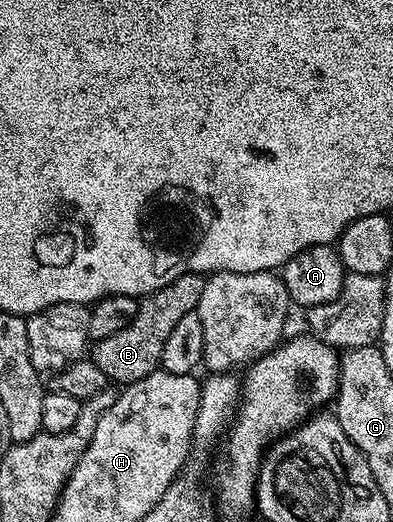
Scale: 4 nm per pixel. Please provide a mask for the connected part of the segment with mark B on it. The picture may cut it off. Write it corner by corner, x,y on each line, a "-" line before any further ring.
184,272
175,278
175,282
167,282
167,286
140,297
135,318
131,318
123,330
92,345
91,358
95,366
99,366
99,370
103,370
103,374
107,374
110,382
117,386
134,384
158,371
163,345
167,343
176,324
187,314
197,311
199,298
203,298
205,281
206,277
202,273

